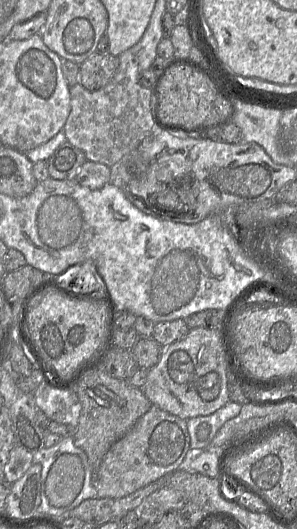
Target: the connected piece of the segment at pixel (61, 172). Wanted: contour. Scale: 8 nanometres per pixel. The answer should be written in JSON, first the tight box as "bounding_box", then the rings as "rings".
{"bounding_box":[46,141,86,180],"rings":[[[66,141],[46,161],[51,178],[74,180],[86,160],[86,155],[81,149]]]}

